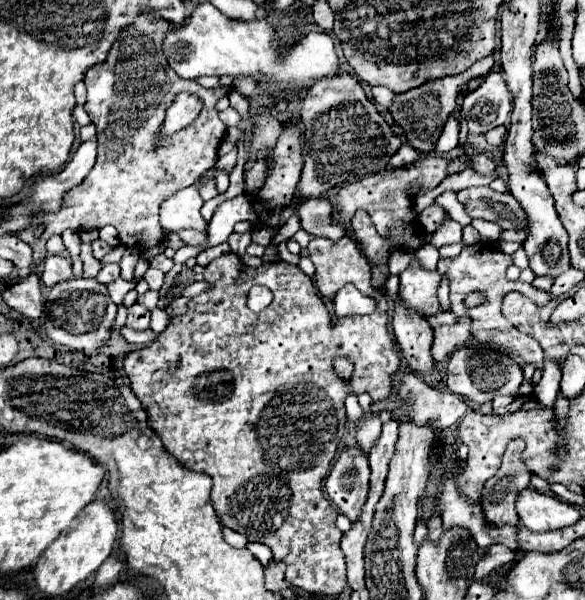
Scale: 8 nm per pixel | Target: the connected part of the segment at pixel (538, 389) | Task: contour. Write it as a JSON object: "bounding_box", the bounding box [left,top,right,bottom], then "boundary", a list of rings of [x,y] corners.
{"bounding_box":[534,358,560,410],"boundary":[[[544,358],[544,374],[542,374],[542,380],[534,386],[534,396],[536,400],[542,404],[542,408],[546,410],[552,410],[554,404],[556,404],[556,396],[558,396],[558,390],[560,390],[560,366],[556,366],[552,362],[552,358]]]}

